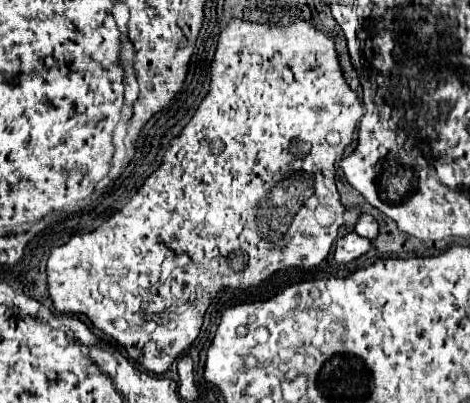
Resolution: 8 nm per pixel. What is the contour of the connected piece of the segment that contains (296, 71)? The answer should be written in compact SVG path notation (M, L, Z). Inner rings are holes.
M295 16L289 22L285 22L285 26L283 24L275 26L275 24L261 24L261 22L233 18L227 24L227 28L221 32L217 42L217 50L211 62L209 94L203 98L201 106L197 108L189 124L181 130L181 134L171 140L159 168L141 184L141 188L127 200L127 204L117 214L113 214L103 226L88 233L74 234L66 244L51 249L47 260L47 286L49 286L49 296L55 310L65 314L85 314L91 320L91 324L103 336L115 340L117 346L123 348L131 360L135 360L139 366L153 372L155 376L165 374L171 368L171 364L181 356L181 352L185 352L197 338L205 312L219 290L253 288L277 272L283 272L287 268L317 268L327 258L333 246L333 240L337 238L337 230L343 224L343 210L345 210L343 204L339 202L339 192L335 186L337 182L335 162L343 158L343 152L353 142L353 132L361 116L363 116L363 104L359 102L357 94L349 88L347 80L343 78L343 70L339 64L339 54L335 50L333 38L327 36L323 30L315 28L313 22L309 22L307 18ZM167 314L173 318L177 316L179 324L167 324Z

